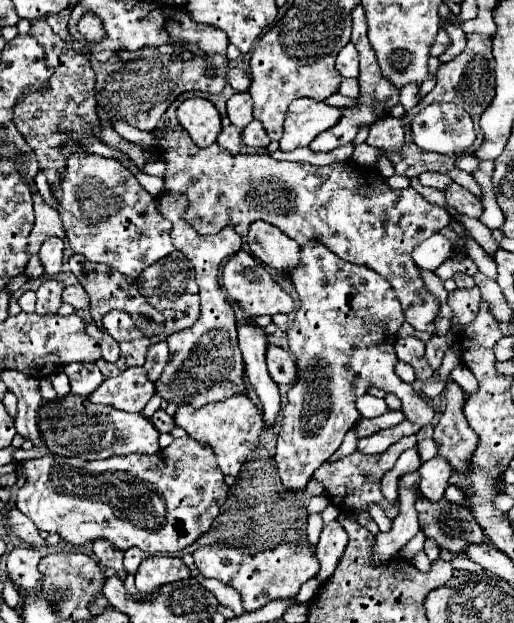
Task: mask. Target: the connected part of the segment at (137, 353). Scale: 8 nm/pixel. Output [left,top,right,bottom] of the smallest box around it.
[96,310,158,376]

